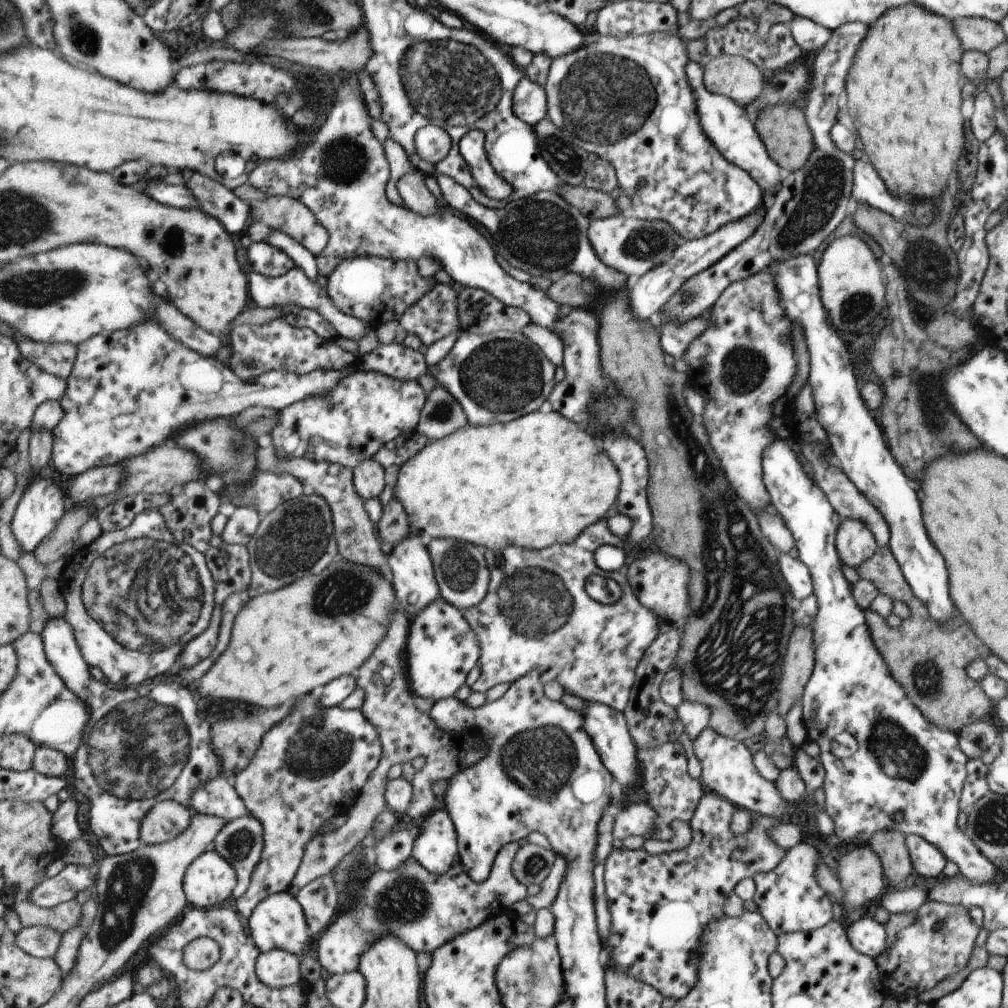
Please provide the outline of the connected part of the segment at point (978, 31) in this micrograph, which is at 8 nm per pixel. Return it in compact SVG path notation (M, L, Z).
M985 17L957 18L953 24L955 36L962 41L963 50L987 55L989 50L1006 41L1001 25Z

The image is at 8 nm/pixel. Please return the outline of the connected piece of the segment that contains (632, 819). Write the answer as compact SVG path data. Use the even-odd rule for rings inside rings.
M645 801L629 803L617 810L613 817L612 838L627 838L629 835L650 837L655 826L657 812Z

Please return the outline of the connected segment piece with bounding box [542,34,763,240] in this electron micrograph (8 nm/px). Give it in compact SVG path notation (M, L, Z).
M646 34L641 36L625 36L617 38L612 36L600 36L597 42L582 46L579 50L554 58L548 68L545 84L542 87L546 91L548 102L547 114L549 120L561 130L565 138L569 138L575 144L592 155L593 158L604 160L614 168L617 187L622 194L631 200L630 215L639 220L661 220L671 224L675 232L680 234L685 240L698 239L705 235L710 235L727 222L741 220L745 216L753 215L755 210L761 208L762 189L759 184L750 176L750 173L741 170L731 162L727 162L703 136L703 129L699 128L699 118L695 112L695 96L693 90L687 86L687 75L685 66L687 64L686 44L683 44L682 37L671 36L671 34Z

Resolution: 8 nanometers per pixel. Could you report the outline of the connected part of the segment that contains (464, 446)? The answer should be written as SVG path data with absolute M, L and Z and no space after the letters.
M549 411L530 412L520 416L511 422L490 424L489 426L465 425L461 430L455 430L453 434L445 436L441 440L428 442L413 458L409 458L405 464L399 467L392 498L401 502L401 506L407 515L408 532L415 536L429 536L429 538L453 538L461 542L477 545L486 550L501 550L507 546L517 546L527 549L542 549L552 544L571 544L585 528L591 524L605 520L608 513L616 506L617 492L619 491L619 474L617 469L605 456L600 442L582 424L575 423L564 417L562 413Z

